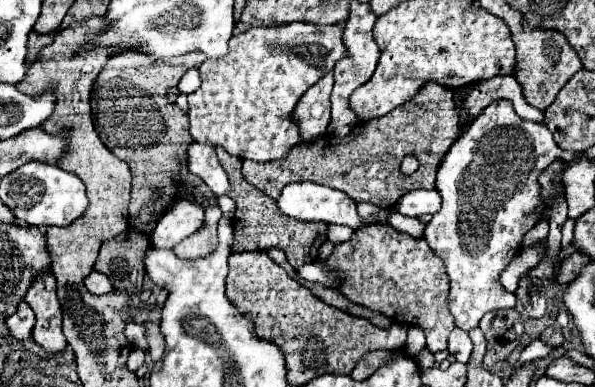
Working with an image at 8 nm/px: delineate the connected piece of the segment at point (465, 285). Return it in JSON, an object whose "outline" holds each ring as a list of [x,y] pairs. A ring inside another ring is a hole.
{"outline":[[[504,99],[488,105],[446,153],[436,177],[436,191],[442,197],[442,205],[426,225],[424,237],[430,249],[446,265],[450,277],[450,313],[456,327],[462,331],[478,327],[480,319],[488,311],[510,309],[516,305],[516,299],[506,299],[506,291],[502,289],[498,277],[516,255],[522,237],[538,223],[544,207],[538,177],[556,157],[560,157],[560,153],[562,149],[558,149],[544,123],[538,125],[518,117],[510,101]]]}

